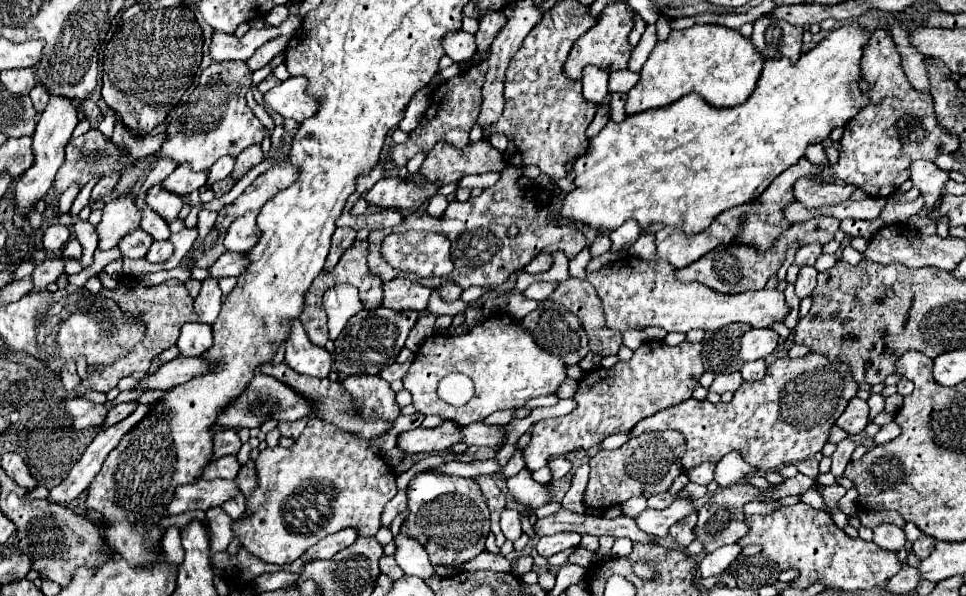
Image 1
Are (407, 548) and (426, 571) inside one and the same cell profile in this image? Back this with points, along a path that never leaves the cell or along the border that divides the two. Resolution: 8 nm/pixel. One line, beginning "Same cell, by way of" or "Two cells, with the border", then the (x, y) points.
Same cell, by way of (413, 563)

